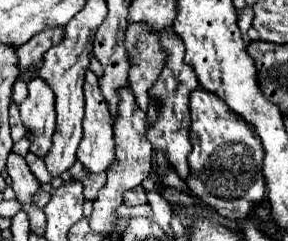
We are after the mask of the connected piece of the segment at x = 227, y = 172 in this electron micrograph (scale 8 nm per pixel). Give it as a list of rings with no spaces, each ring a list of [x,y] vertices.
[[[197,87],[191,93],[191,145],[193,145],[193,151],[189,155],[191,173],[185,179],[191,193],[227,219],[245,219],[251,213],[253,205],[261,203],[261,199],[265,199],[267,195],[265,177],[261,171],[263,147],[257,135],[253,135],[253,129],[249,127],[249,123],[245,123],[237,113],[229,111],[223,99],[217,99],[217,95]]]

